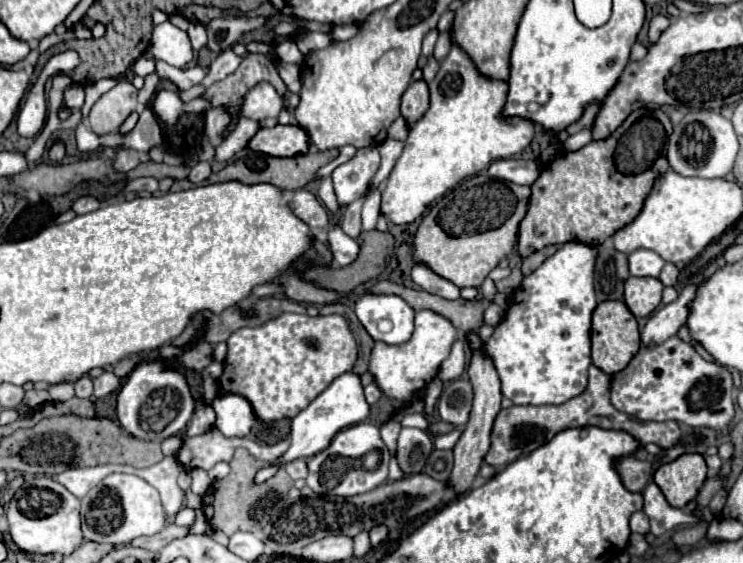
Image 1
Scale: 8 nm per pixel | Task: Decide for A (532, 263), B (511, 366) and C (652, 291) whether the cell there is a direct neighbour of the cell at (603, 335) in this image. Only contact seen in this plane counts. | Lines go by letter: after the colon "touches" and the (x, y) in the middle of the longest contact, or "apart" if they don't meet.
A: apart
B: touches (590, 333)
C: touches (629, 309)

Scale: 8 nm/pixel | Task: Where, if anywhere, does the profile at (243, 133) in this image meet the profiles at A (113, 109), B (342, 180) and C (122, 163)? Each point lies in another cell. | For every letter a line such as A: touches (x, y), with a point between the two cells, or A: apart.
A: apart
B: apart
C: apart

